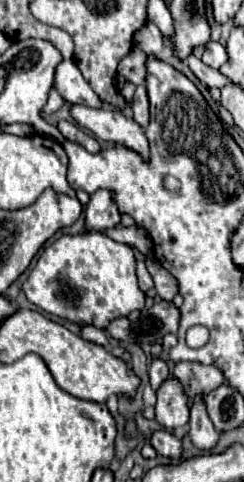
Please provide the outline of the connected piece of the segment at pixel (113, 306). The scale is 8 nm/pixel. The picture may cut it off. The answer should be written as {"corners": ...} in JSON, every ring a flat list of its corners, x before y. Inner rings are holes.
{"corners":[[100,231,62,235,48,245,24,281,22,291,42,311,72,321,78,327,94,325,106,329,110,321,144,307,144,293,136,281,134,251]]}

